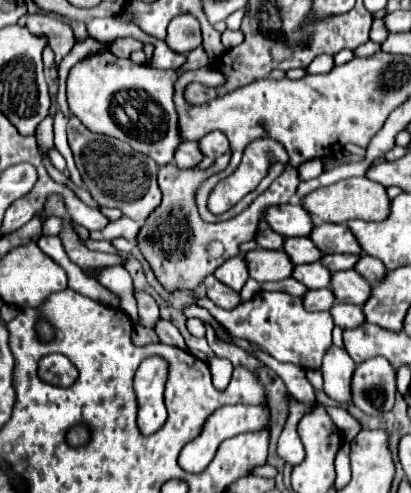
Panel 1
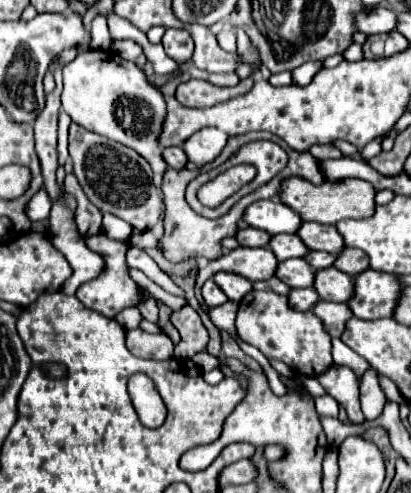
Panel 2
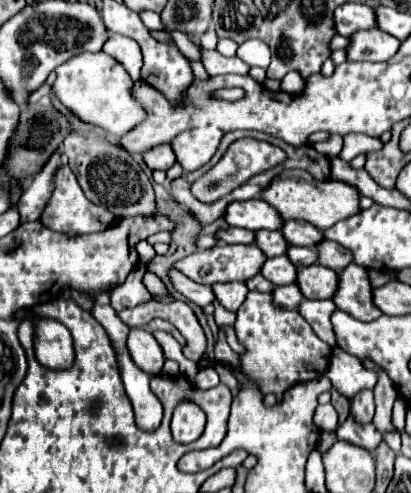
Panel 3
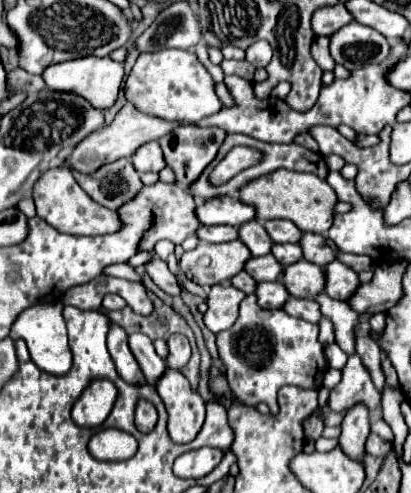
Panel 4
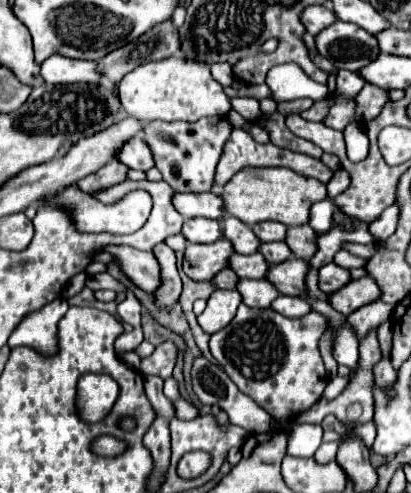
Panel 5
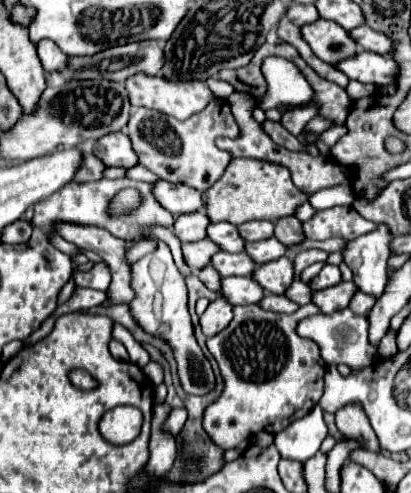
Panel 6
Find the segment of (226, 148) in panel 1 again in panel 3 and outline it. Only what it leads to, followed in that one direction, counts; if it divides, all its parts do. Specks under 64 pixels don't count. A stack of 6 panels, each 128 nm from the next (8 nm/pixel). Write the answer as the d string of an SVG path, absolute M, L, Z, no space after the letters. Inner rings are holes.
M214 126L182 132L180 136L176 136L176 140L172 140L176 160L184 166L186 172L204 166L218 150L222 136L224 132Z

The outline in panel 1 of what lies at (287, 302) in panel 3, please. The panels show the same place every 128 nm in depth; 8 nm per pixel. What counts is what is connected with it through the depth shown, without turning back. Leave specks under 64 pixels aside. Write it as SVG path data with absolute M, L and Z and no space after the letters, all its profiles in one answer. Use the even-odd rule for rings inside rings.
M320 288L320 290L310 290L306 296L304 296L304 306L312 312L318 312L318 310L330 310L334 306L336 298L334 298L334 292L330 288Z

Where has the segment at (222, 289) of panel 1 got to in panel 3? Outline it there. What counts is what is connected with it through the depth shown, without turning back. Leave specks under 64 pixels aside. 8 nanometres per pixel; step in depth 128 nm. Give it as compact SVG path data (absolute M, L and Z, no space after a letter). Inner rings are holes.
M170 270L170 280L172 280L172 284L176 286L178 292L182 292L188 300L196 302L198 306L204 308L206 304L212 304L212 302L214 302L214 292L212 292L210 286L206 286L206 284L196 284L194 280L186 278L186 276L184 276L182 272L178 272L178 270Z

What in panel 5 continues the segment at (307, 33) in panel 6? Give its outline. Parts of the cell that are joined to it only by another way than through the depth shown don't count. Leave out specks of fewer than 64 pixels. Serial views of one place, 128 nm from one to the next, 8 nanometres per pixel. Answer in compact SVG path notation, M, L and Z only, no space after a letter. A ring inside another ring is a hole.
M336 20L332 28L326 28L316 36L316 48L322 56L328 56L336 68L352 72L362 70L380 54L374 34L342 20Z

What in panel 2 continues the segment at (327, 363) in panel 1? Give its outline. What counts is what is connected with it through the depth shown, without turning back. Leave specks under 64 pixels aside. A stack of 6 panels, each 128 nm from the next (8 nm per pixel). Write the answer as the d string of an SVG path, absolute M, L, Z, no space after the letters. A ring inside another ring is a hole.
M332 366L318 376L318 382L326 390L326 394L330 394L334 400L340 402L340 406L344 406L352 422L356 424L364 422L358 402L358 378L350 368Z

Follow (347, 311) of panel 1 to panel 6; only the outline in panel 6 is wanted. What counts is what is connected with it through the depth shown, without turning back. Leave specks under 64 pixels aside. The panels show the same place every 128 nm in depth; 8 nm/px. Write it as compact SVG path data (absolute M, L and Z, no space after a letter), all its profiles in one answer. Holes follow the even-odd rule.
M266 292L266 296L264 296L264 300L260 302L260 306L262 306L264 310L282 312L282 314L292 314L292 312L296 312L296 310L300 308L298 304L294 304L294 302L292 302L292 300L288 300L286 296L270 294L270 292Z

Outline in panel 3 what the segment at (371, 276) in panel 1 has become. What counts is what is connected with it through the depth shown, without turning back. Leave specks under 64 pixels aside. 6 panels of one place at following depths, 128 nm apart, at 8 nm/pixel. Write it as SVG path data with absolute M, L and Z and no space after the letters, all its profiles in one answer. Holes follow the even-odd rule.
M324 240L324 244L320 244L320 248L316 248L316 250L320 252L318 264L328 266L336 272L340 272L348 264L352 264L352 252L348 248L342 248L340 244L336 244L332 240Z

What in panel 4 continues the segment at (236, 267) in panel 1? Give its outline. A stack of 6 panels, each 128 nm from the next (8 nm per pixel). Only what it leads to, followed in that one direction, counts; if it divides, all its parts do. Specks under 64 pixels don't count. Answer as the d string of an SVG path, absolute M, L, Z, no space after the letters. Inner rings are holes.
M216 284L210 288L208 312L204 314L204 324L214 332L232 328L238 318L238 304L244 300L244 292L232 284Z

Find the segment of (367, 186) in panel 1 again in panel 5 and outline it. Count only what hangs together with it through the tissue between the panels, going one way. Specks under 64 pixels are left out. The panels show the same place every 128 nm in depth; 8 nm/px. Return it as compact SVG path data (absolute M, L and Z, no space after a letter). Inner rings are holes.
M244 168L240 170L222 192L228 214L244 220L244 224L258 224L276 220L288 226L302 226L310 220L310 206L328 196L326 184L314 178L298 176L288 168Z

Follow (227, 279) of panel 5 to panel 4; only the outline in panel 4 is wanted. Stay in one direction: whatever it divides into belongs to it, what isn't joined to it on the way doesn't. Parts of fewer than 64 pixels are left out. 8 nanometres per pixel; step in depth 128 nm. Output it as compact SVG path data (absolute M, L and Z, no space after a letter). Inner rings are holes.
M240 272L240 274L236 274L230 282L232 282L236 288L240 288L242 292L246 292L246 294L252 294L254 288L256 288L256 284L258 284L248 272Z

